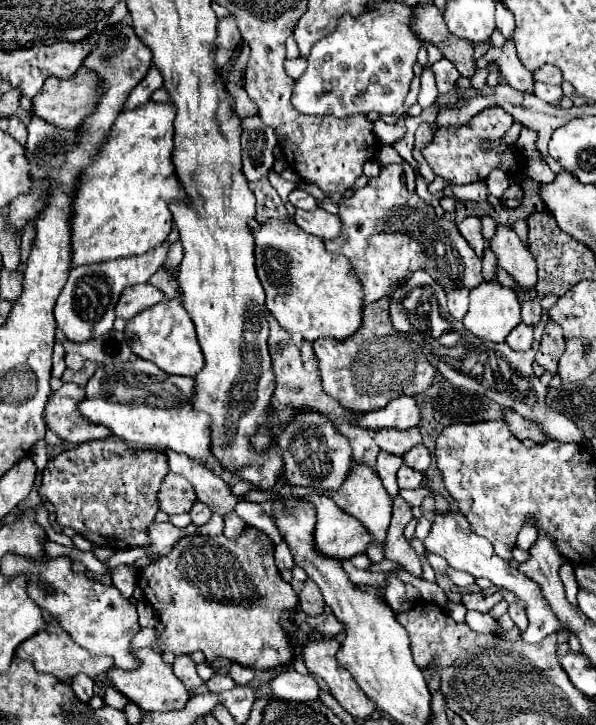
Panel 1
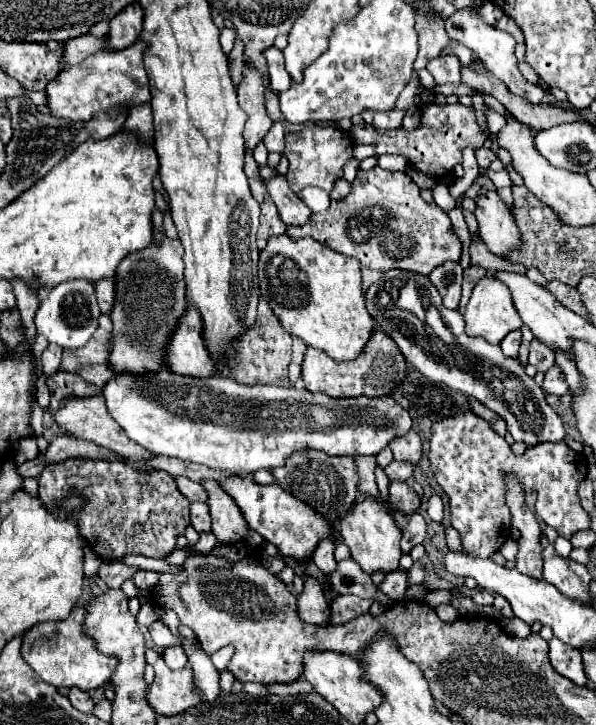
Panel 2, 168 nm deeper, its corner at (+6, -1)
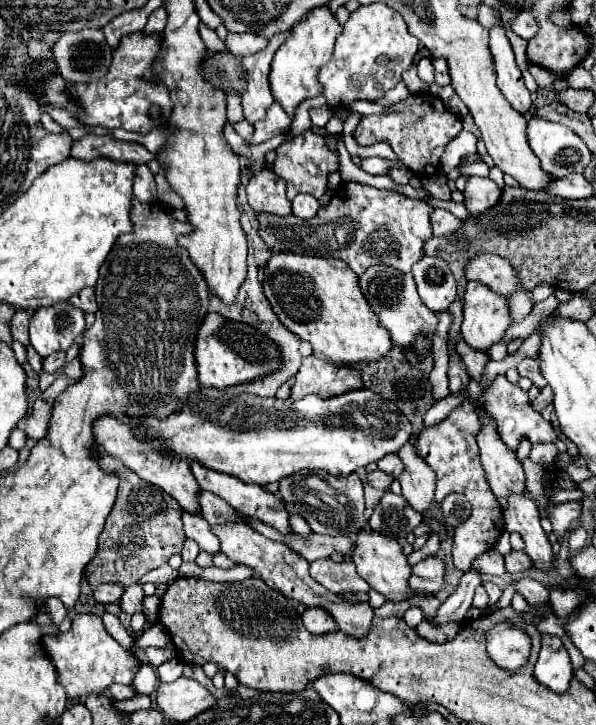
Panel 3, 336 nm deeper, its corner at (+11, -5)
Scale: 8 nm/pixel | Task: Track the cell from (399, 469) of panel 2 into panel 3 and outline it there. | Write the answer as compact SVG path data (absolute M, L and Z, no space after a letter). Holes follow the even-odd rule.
M375 470L375 472L369 472L367 482L369 482L373 488L385 492L385 490L389 490L389 486L391 486L391 482L393 482L393 476L391 476L391 474L385 474L383 470Z

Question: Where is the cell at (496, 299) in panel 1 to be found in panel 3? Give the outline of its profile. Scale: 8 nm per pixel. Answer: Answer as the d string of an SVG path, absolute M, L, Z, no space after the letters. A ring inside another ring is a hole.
M467 282L461 336L475 350L489 350L511 324L507 302L481 282Z

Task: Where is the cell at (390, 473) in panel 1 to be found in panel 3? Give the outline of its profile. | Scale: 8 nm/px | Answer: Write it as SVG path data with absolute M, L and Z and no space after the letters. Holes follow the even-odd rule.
M387 454L385 458L381 458L381 462L377 462L377 466L387 474L393 474L395 478L403 472L403 462L397 458L397 454Z

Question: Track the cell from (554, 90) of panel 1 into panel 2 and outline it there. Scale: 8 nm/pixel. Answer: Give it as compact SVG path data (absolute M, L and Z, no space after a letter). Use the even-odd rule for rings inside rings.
M478 8L458 10L454 16L450 16L450 18L446 20L446 32L448 32L448 36L450 36L452 42L462 44L462 46L468 46L468 48L474 52L474 56L484 62L486 70L490 70L496 78L500 78L500 80L508 86L510 92L514 92L516 96L526 98L526 100L532 102L532 104L540 104L540 102L542 102L542 98L544 98L546 92L544 92L542 88L538 88L536 84L530 84L530 82L520 74L520 70L518 70L518 60L516 60L516 56L514 56L516 40L514 40L508 32L498 30L498 28L494 28L494 26L482 22L482 18L478 16Z

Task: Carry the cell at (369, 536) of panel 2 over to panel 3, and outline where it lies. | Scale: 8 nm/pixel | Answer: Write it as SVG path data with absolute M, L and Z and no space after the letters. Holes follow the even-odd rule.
M363 528L357 532L357 538L353 542L353 554L351 554L353 564L357 566L357 574L377 592L387 596L389 600L403 600L407 592L407 578L411 574L411 566L407 564L403 550L397 540L377 534L371 528Z

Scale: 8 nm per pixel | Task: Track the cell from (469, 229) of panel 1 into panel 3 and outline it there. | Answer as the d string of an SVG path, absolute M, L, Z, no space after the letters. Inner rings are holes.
M435 208L431 214L431 224L433 224L433 236L453 236L457 230L461 230L461 222L447 210Z

